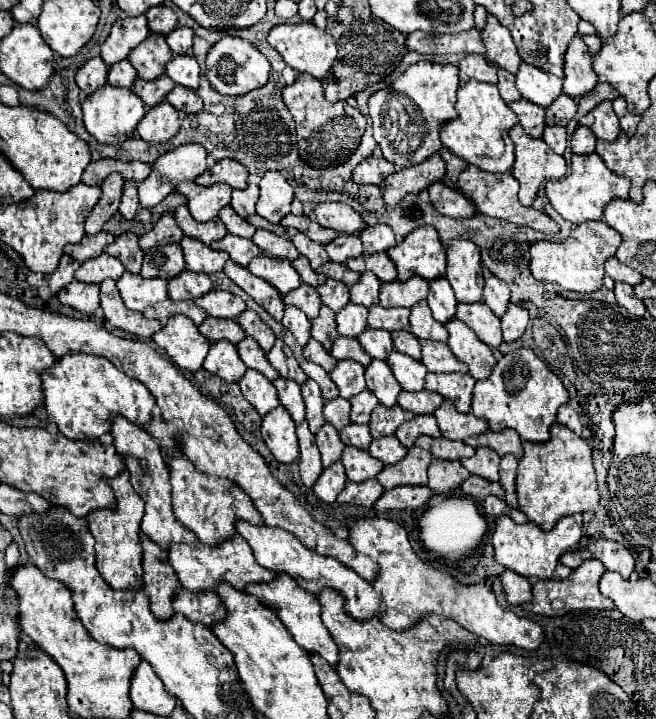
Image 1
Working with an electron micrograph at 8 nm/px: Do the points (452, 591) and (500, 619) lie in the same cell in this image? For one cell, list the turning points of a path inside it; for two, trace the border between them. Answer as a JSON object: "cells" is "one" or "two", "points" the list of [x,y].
{"cells":"one","points":[[476,603]]}

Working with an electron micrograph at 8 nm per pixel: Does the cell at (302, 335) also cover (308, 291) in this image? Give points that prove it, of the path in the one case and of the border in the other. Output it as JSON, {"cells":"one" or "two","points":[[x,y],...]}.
{"cells":"two","points":[[284,304],[296,306],[297,308],[299,308],[299,310],[302,310],[307,315],[307,318],[309,318],[310,321],[312,321]]}

